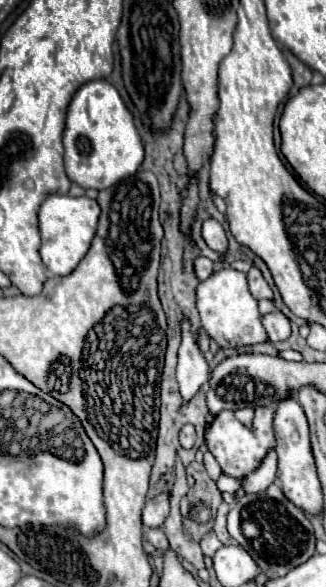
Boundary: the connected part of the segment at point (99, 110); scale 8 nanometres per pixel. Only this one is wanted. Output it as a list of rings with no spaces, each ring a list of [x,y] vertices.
[[[91,80],[75,92],[67,110],[63,146],[65,170],[71,182],[95,190],[109,188],[121,178],[133,176],[145,156],[141,136],[133,122],[133,114],[121,100],[115,86],[107,80]]]

